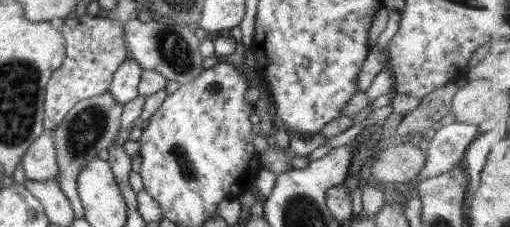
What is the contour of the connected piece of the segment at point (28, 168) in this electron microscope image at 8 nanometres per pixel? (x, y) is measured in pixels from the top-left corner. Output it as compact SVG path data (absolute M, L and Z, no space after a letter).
M44 130L27 148L21 158L27 179L37 181L55 180L59 175L53 131Z

